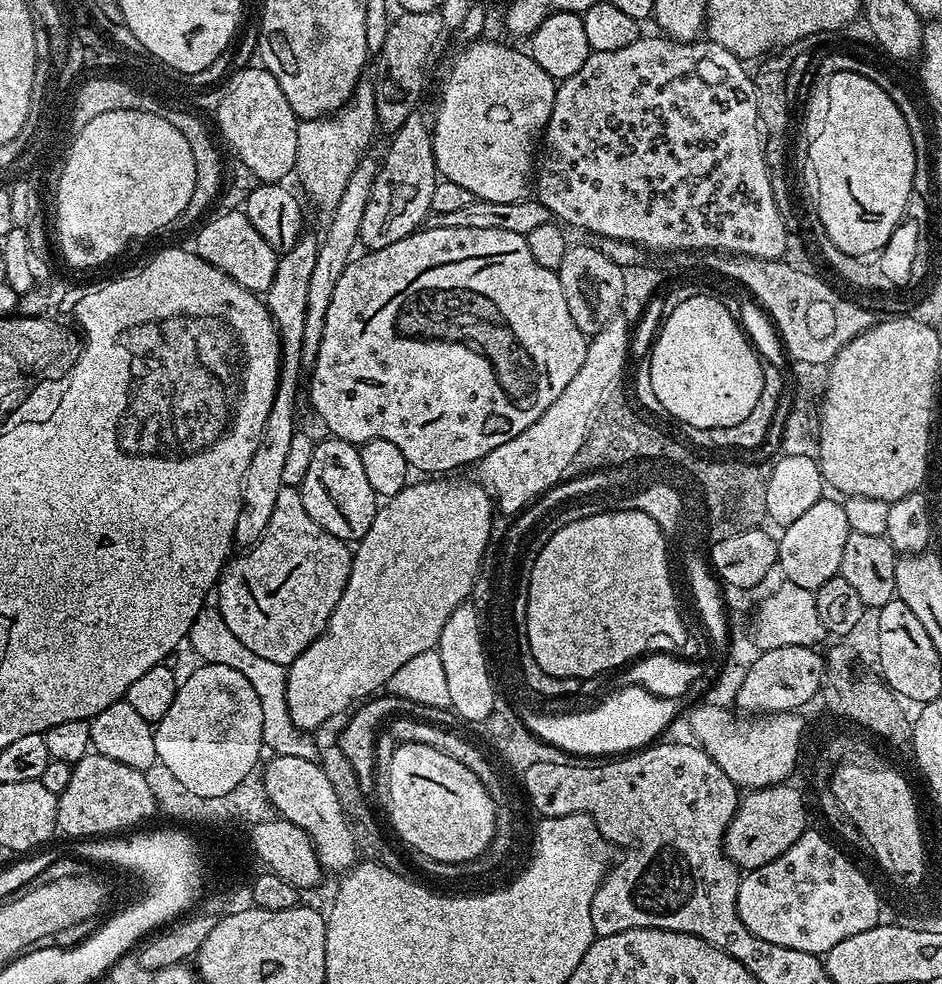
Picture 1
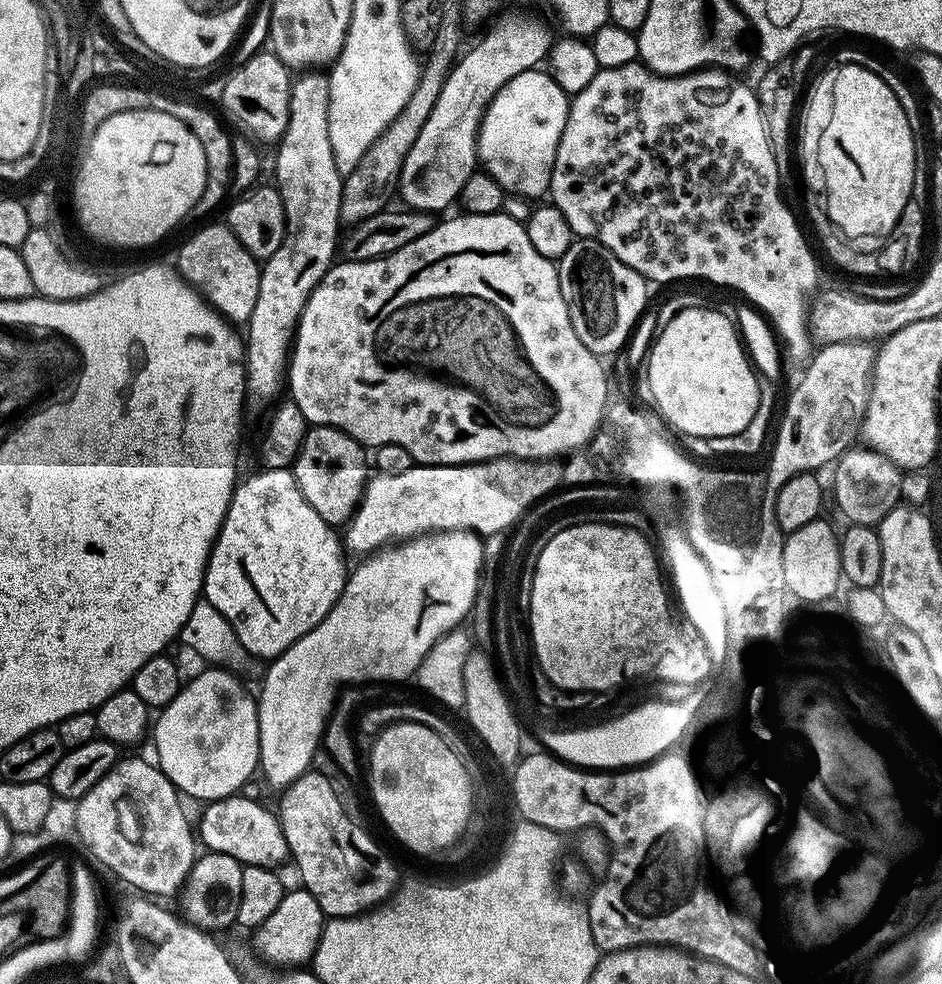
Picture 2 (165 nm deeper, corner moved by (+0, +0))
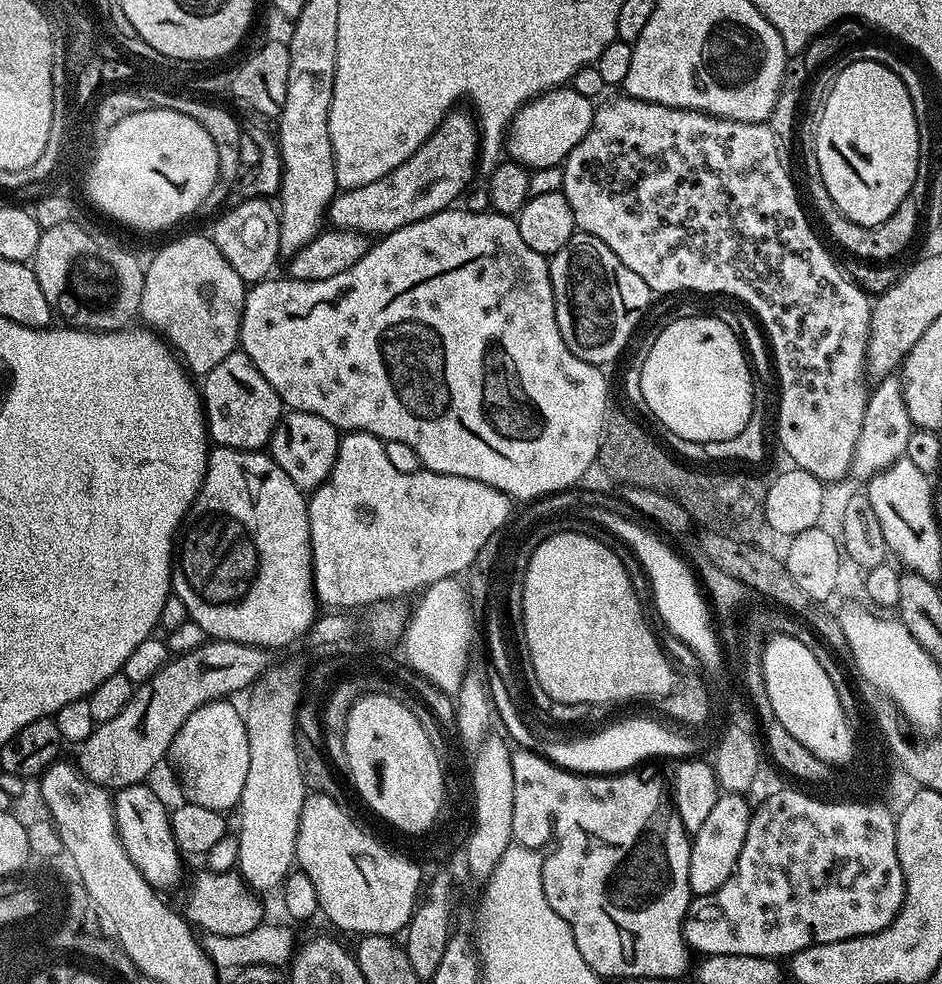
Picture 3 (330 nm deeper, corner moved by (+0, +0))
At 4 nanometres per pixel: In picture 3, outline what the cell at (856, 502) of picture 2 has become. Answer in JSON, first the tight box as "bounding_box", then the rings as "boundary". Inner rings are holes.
{"bounding_box":[850,374,914,482],"boundary":[[[891,374],[877,379],[875,384],[868,393],[866,414],[862,414],[862,430],[858,434],[858,442],[852,455],[850,476],[861,482],[871,480],[879,472],[888,469],[894,461],[901,459],[906,450],[906,442],[910,442],[910,434],[914,431],[912,419],[906,410],[901,377]]]}

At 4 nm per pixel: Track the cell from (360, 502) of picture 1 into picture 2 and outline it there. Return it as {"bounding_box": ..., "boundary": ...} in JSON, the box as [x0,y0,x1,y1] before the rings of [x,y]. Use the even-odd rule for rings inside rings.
{"bounding_box":[290,424,366,525],"boundary":[[[325,424],[309,427],[300,441],[300,449],[290,468],[292,477],[302,490],[306,502],[310,502],[310,506],[314,506],[314,510],[318,510],[328,524],[343,525],[362,495],[366,475],[364,456],[360,452],[363,452],[362,446],[350,438],[350,434]]]}

